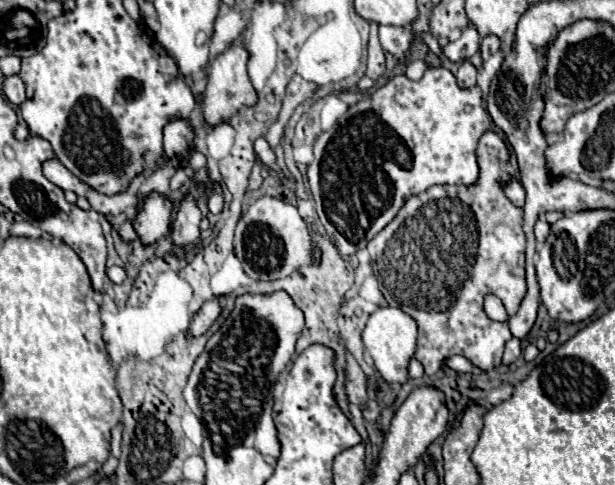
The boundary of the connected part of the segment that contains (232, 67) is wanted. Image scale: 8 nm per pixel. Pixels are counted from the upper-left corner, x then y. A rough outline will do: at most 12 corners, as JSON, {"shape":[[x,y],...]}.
{"shape":[[230,46],[214,60],[204,90],[208,126],[256,102],[248,52]]}

